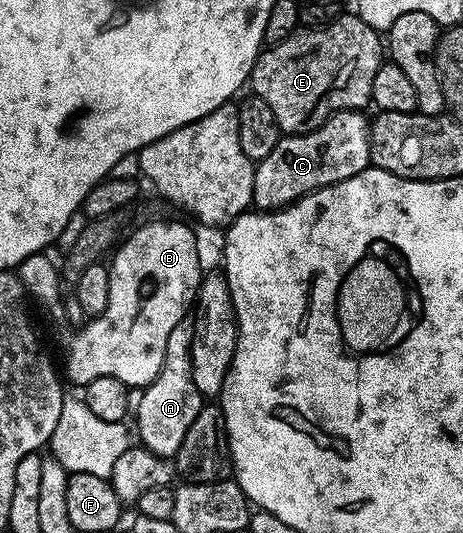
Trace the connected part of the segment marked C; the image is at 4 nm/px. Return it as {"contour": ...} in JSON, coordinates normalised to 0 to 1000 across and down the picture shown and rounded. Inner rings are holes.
{"contour":[[[728,208],[713,221],[657,253],[618,253],[609,257],[587,287],[553,306],[549,317],[546,386],[562,396],[605,396],[657,366],[670,366],[695,351],[715,351],[719,343],[769,332],[769,325],[801,311],[799,302],[799,231],[782,208]]]}

